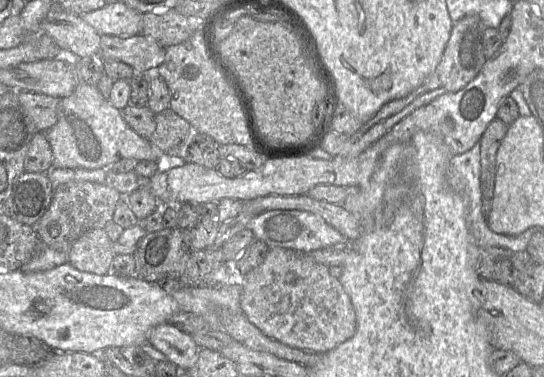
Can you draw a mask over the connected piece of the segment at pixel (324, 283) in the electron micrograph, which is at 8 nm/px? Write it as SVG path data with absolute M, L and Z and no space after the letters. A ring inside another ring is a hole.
M270 248L263 262L240 279L240 287L240 307L247 319L267 337L291 348L324 353L356 332L355 310L339 278L306 254Z

